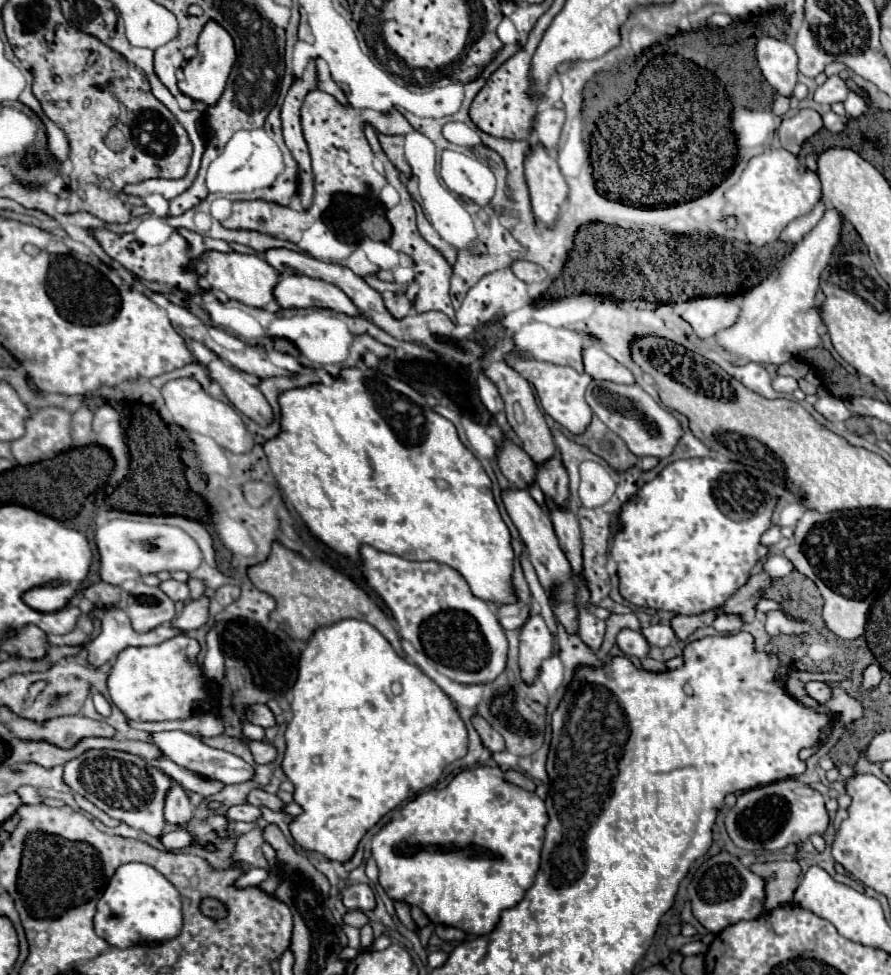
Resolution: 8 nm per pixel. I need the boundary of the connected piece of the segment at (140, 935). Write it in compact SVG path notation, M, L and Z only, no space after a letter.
M143 863L119 866L97 904L95 932L111 946L129 948L141 942L165 942L181 932L182 899L177 889L156 869Z

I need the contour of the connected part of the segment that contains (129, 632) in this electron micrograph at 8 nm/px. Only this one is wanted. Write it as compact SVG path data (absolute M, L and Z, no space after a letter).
M115 606L115 608L93 608L93 618L101 622L101 632L95 636L91 642L87 642L87 652L89 652L89 662L97 668L111 658L115 658L121 650L127 646L153 646L159 644L175 634L181 634L181 630L175 630L167 624L157 626L149 632L135 632L125 610Z

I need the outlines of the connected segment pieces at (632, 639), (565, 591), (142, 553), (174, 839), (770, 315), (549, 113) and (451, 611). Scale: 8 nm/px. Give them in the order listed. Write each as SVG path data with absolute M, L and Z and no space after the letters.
M621 630L617 636L617 644L623 650L625 656L637 656L645 670L651 672L663 672L665 666L653 658L649 658L649 642L641 632L635 630Z
M509 486L501 492L501 498L503 498L503 504L513 520L513 524L517 526L525 546L527 546L527 552L529 552L529 560L533 562L535 570L537 570L537 576L543 584L543 588L557 588L557 606L555 606L555 614L557 614L557 620L567 628L567 632L577 632L577 602L575 602L575 584L573 584L573 578L571 578L571 566L559 546L559 540L555 536L555 530L553 530L553 522L549 518L549 514L531 498L531 494L523 488L517 488L517 486Z
M111 520L105 526L97 528L95 542L101 556L101 580L115 586L121 586L125 580L139 578L143 574L157 574L161 570L193 572L203 560L197 542L185 530L167 524Z
M179 828L179 830L173 830L169 834L163 834L161 836L161 844L167 850L181 850L181 848L193 846L195 844L195 836L187 828Z
M827 208L823 218L819 220L819 224L811 232L807 232L793 246L793 250L787 256L783 256L779 262L775 262L773 270L761 284L757 284L755 288L749 290L749 294L743 296L743 308L741 308L739 320L731 328L721 330L717 334L717 344L721 344L725 350L729 350L735 356L733 358L735 364L747 364L747 362L785 364L793 354L799 354L799 352L819 346L821 318L819 318L815 296L819 290L819 276L821 276L823 268L829 264L829 260L833 258L833 250L839 246L841 232L843 232L843 218L839 216L839 212L835 208Z
M545 108L535 116L535 130L539 134L539 142L547 150L557 146L563 122L565 122L565 110L561 108Z
M371 546L359 548L361 570L369 586L393 612L397 630L415 650L435 662L437 672L461 684L495 680L507 664L507 636L489 604L469 590L465 578L447 564L411 562Z

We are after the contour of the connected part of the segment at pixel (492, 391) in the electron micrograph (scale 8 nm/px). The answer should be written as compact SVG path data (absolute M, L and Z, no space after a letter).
M483 374L479 376L477 388L479 388L479 398L481 398L481 402L485 404L485 408L487 408L491 414L497 414L497 412L503 410L503 400L501 400L495 384L493 384L491 380L487 380Z

